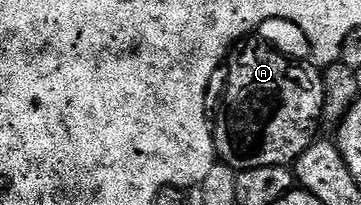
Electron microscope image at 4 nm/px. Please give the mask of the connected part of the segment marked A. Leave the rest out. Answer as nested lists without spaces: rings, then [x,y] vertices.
[[[245,38],[233,47],[226,61],[228,85],[220,113],[214,116],[214,139],[217,157],[231,168],[245,172],[258,166],[292,166],[296,159],[316,143],[322,128],[324,109],[324,77],[321,69],[311,62],[299,64],[271,48],[264,40]]]

